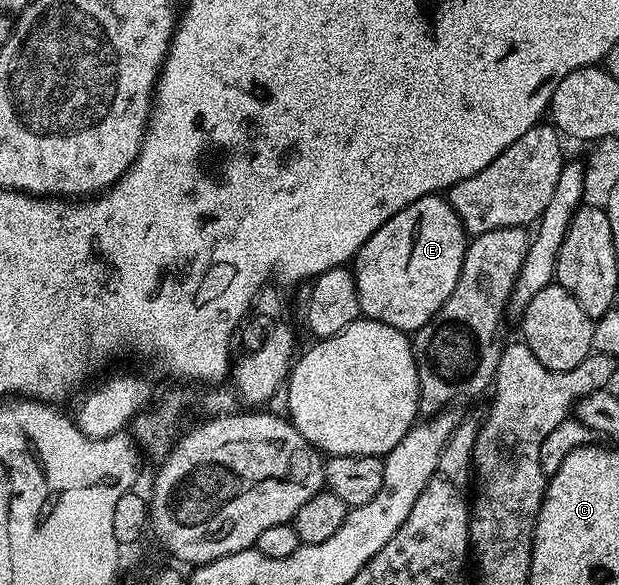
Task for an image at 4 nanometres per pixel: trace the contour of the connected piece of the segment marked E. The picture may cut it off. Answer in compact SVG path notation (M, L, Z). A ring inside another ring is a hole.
M440 194L419 197L407 209L399 209L395 217L391 217L357 251L351 263L351 270L357 282L361 315L366 319L374 319L383 325L391 325L406 333L416 333L451 297L451 289L459 281L459 273L463 269L463 257L467 246L467 236L455 209L448 198Z

